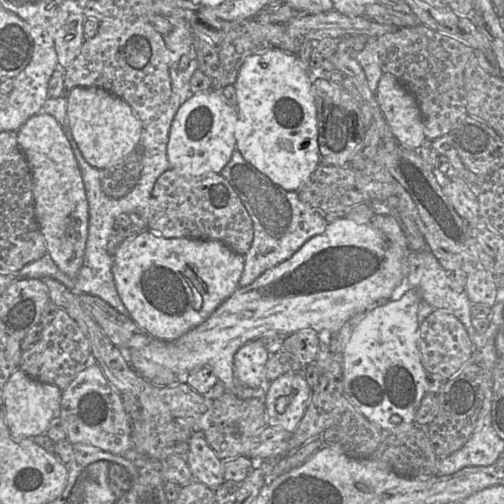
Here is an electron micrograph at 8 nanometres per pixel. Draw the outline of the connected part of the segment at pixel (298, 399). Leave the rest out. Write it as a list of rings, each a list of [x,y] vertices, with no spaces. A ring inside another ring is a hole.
[[[286,373],[271,381],[265,393],[265,409],[267,424],[273,427],[282,428],[293,433],[302,419],[311,398],[312,388],[307,383],[302,373]],[[279,397],[286,397],[288,406],[283,413],[276,411],[276,401]]]

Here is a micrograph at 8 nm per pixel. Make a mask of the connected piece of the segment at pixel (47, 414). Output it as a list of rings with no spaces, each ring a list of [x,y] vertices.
[[[17,368],[8,378],[3,392],[6,424],[14,437],[35,437],[45,434],[53,417],[60,417],[61,392],[56,385],[42,383]]]

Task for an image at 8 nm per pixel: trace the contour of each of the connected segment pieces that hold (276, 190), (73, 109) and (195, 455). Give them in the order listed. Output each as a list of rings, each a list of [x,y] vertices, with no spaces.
[[[235,149],[220,174],[233,187],[253,223],[253,240],[244,255],[239,287],[253,283],[267,270],[289,259],[313,236],[324,232],[328,223],[325,213],[302,202],[297,191],[286,191],[246,161]]]
[[[74,87],[65,95],[72,137],[92,167],[102,170],[112,167],[139,146],[143,124],[124,100],[96,87]]]
[[[193,433],[188,444],[189,450],[185,459],[194,481],[201,482],[215,490],[225,481],[223,461],[217,457],[201,433]]]

